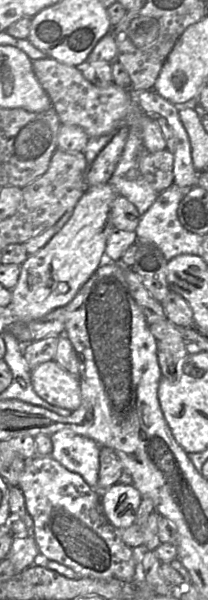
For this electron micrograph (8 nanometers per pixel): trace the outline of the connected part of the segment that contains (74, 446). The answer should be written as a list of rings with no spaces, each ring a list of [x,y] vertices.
[[[58,431],[51,436],[51,457],[69,471],[79,474],[94,490],[98,489],[100,445],[71,431]]]

